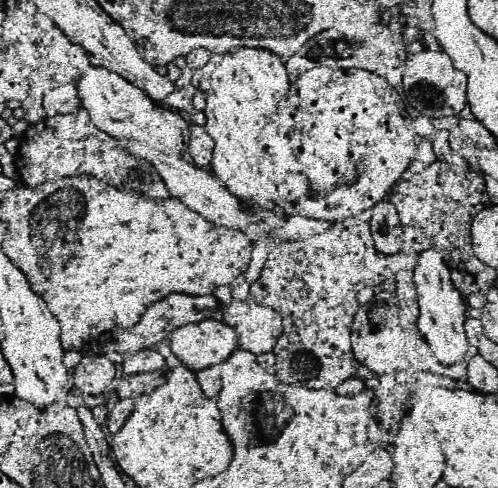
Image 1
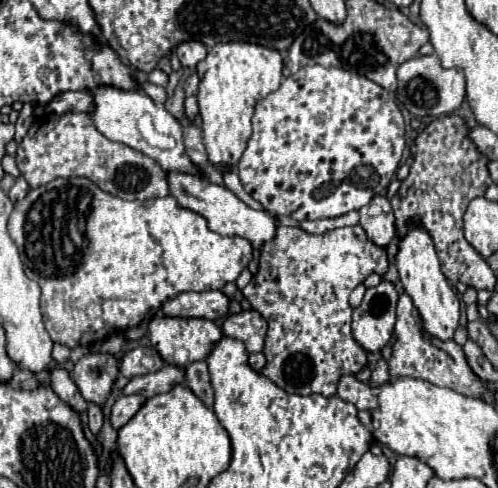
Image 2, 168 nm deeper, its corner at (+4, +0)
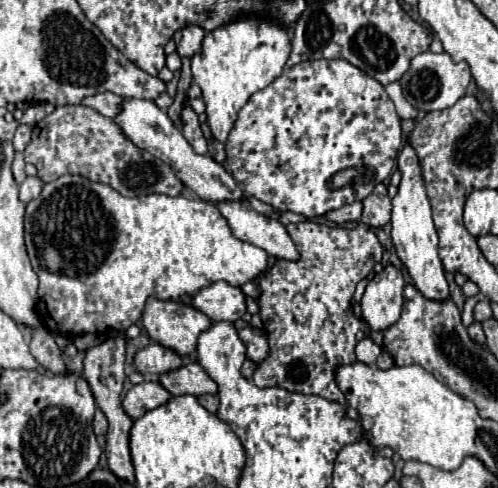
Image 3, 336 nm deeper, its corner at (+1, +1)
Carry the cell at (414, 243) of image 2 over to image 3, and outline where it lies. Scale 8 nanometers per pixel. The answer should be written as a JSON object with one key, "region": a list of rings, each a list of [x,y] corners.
{"region":[[[405,142],[397,164],[399,164],[399,170],[403,172],[403,178],[401,178],[401,184],[399,184],[399,192],[393,198],[393,212],[391,212],[393,246],[397,250],[399,260],[407,268],[415,288],[427,300],[445,302],[445,300],[449,300],[449,284],[445,280],[445,270],[443,270],[443,264],[441,264],[441,258],[439,258],[439,250],[437,250],[437,230],[433,226],[431,204],[427,200],[427,194],[425,194],[425,188],[423,188],[423,182],[421,182],[419,160],[417,160],[413,148],[409,146],[409,142]]]}

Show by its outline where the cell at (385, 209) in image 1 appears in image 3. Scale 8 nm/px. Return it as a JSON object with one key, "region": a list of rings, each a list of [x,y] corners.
{"region":[[[377,184],[373,194],[363,200],[361,222],[371,228],[383,228],[391,222],[391,210],[393,210],[393,204],[391,204],[385,184]]]}

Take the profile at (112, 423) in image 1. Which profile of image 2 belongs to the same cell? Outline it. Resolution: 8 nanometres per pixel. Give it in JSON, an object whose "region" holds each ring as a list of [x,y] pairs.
{"region":[[[122,395],[112,407],[112,415],[110,415],[112,427],[114,429],[124,427],[138,413],[138,409],[144,405],[144,401],[146,401],[146,397],[140,397],[140,395]]]}

